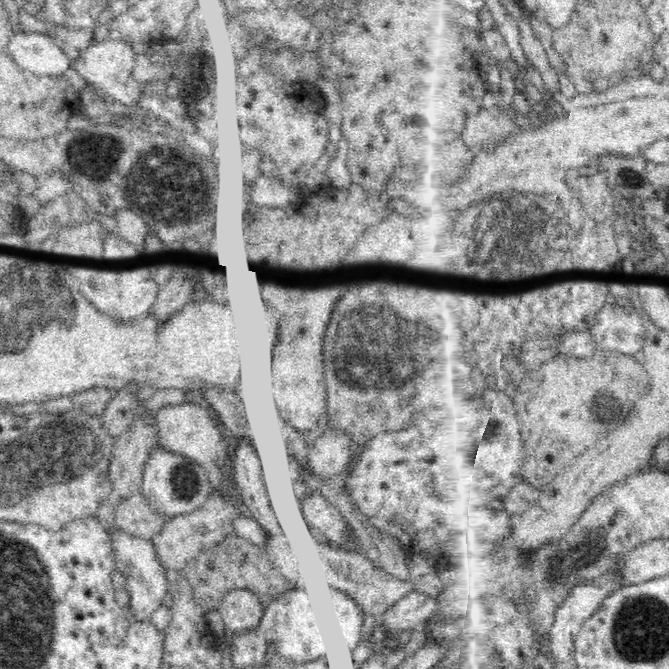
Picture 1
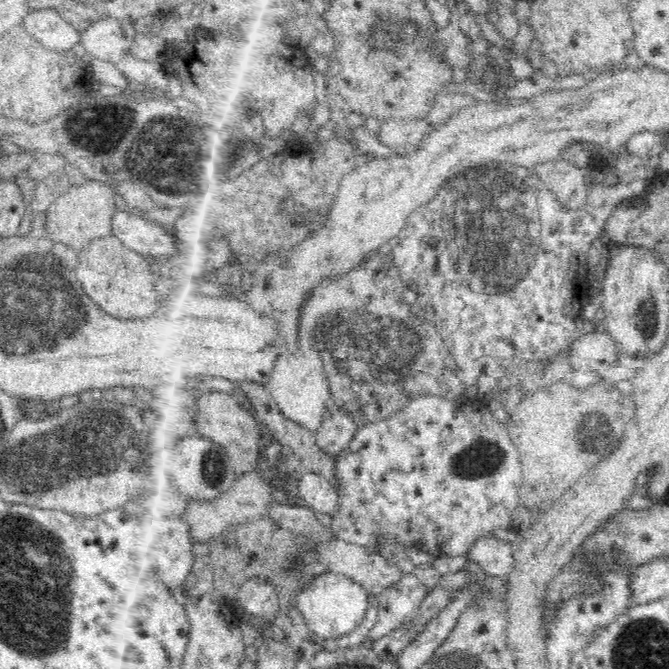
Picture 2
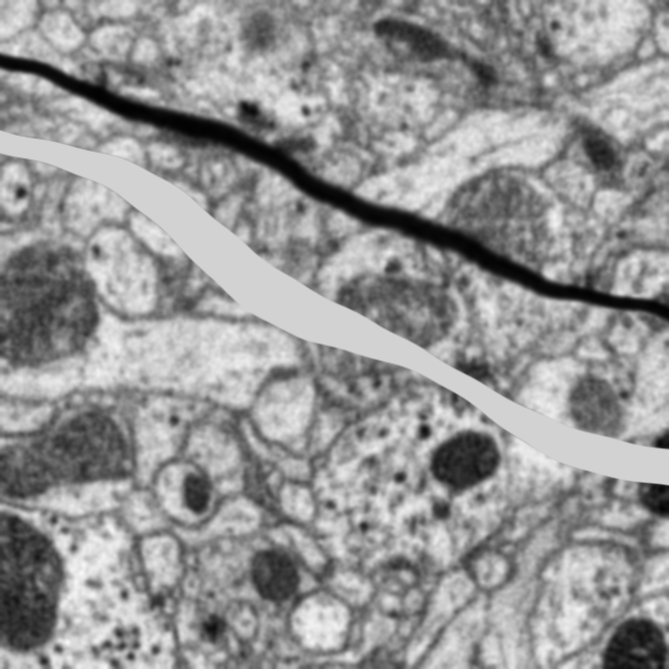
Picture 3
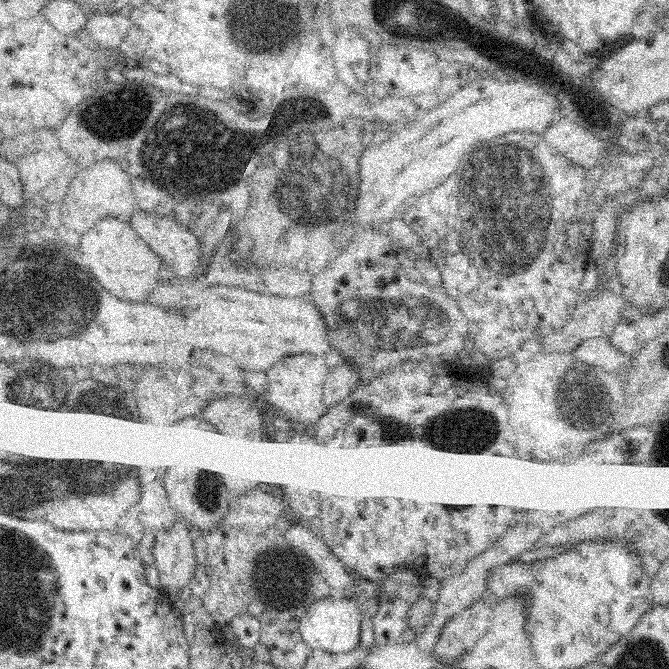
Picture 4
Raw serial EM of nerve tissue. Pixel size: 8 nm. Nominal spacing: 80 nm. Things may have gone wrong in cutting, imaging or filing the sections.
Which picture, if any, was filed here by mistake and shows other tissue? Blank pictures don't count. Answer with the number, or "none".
none

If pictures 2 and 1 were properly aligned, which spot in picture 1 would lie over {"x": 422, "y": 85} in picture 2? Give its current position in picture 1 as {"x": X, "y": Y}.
{"x": 445, "y": 104}

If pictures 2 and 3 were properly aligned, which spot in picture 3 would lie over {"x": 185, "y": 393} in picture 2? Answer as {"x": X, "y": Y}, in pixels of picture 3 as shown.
{"x": 168, "y": 418}

